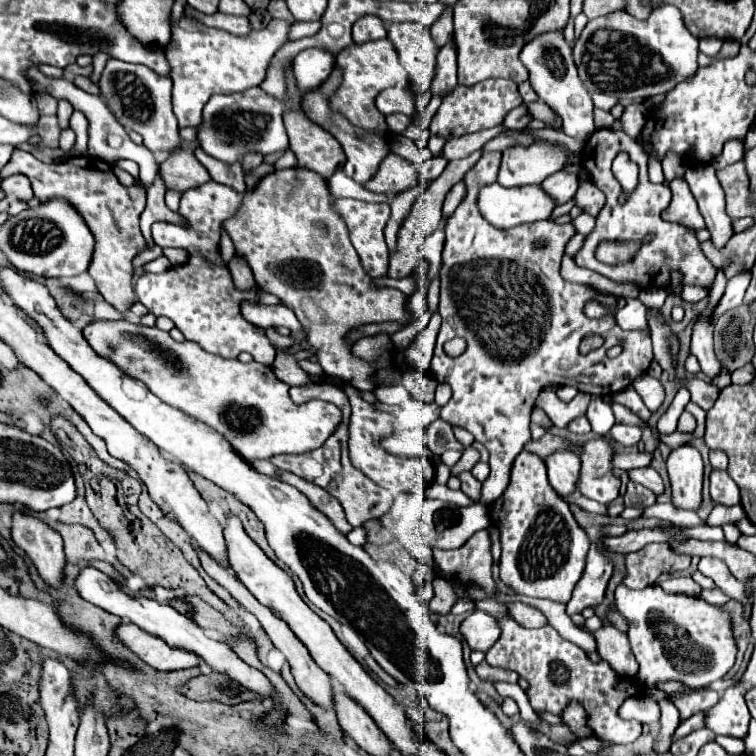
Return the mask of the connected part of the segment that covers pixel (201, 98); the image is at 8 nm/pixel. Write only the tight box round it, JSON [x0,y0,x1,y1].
[166,19,290,127]

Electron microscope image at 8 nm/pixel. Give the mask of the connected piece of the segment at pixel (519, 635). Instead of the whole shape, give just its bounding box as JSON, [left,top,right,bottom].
[478,601,642,743]

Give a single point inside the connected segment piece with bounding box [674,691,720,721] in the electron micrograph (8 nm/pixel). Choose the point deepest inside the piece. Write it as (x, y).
(688, 704)

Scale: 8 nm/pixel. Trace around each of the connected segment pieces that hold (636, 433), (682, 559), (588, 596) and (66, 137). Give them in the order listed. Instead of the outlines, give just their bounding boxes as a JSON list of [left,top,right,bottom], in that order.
[[608,423,642,447],[622,543,691,589],[566,545,612,617],[60,129,76,153]]

